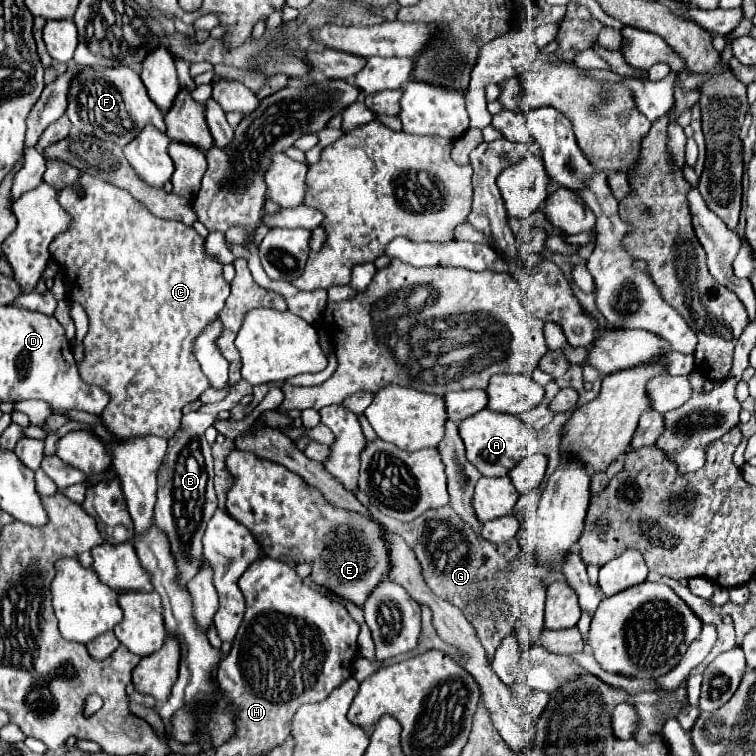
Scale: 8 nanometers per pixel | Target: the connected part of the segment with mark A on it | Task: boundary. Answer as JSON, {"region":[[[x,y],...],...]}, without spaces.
{"region":[[[484,408],[482,412],[462,420],[458,430],[466,444],[466,458],[480,470],[482,476],[506,476],[528,454],[530,428],[518,416],[498,414]]]}

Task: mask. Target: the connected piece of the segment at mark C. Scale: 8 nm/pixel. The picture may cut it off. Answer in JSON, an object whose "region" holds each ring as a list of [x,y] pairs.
{"region":[[[82,174],[80,178],[80,184],[84,186],[84,196],[80,198],[76,194],[74,188],[64,188],[60,190],[58,194],[58,202],[60,206],[70,214],[72,222],[68,226],[68,230],[60,236],[56,236],[50,244],[50,252],[52,252],[52,258],[62,264],[66,268],[66,298],[68,300],[76,300],[84,306],[86,314],[88,314],[88,320],[90,320],[90,328],[88,328],[88,334],[84,338],[84,362],[78,364],[78,370],[80,370],[80,378],[92,386],[98,386],[102,388],[108,396],[110,396],[110,402],[108,406],[102,410],[100,418],[102,418],[102,424],[104,428],[116,436],[116,438],[126,438],[126,436],[142,436],[142,434],[156,434],[156,436],[162,436],[162,438],[172,438],[180,424],[182,424],[182,408],[194,400],[200,398],[200,394],[204,390],[210,388],[210,382],[208,378],[204,376],[198,360],[194,358],[192,354],[192,340],[194,336],[198,336],[198,332],[206,326],[206,322],[214,320],[218,316],[218,312],[222,310],[224,306],[224,300],[226,296],[230,294],[230,286],[224,282],[222,278],[222,264],[216,262],[216,260],[210,260],[208,256],[204,256],[202,252],[202,238],[200,234],[190,228],[190,226],[184,226],[182,222],[174,222],[174,220],[162,220],[158,216],[154,216],[146,206],[142,206],[138,200],[134,200],[130,196],[130,192],[114,186],[114,184],[108,184],[108,182],[102,182],[94,176],[88,176],[88,174]]]}

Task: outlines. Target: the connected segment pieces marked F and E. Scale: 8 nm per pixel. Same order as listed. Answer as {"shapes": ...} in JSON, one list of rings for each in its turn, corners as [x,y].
{"shapes":[[[[92,66],[80,68],[80,72],[70,80],[66,116],[82,134],[92,134],[100,140],[114,140],[118,146],[130,144],[146,124],[154,124],[160,132],[166,132],[164,114],[150,100],[138,72],[128,66],[104,70]]],[[[234,450],[226,458],[226,468],[234,476],[226,502],[228,514],[260,540],[264,552],[296,564],[312,562],[312,578],[316,584],[362,606],[370,588],[388,574],[388,556],[380,526],[366,520],[366,516],[330,508],[330,504],[322,500],[322,494],[310,488],[300,476],[252,452]]]]}

